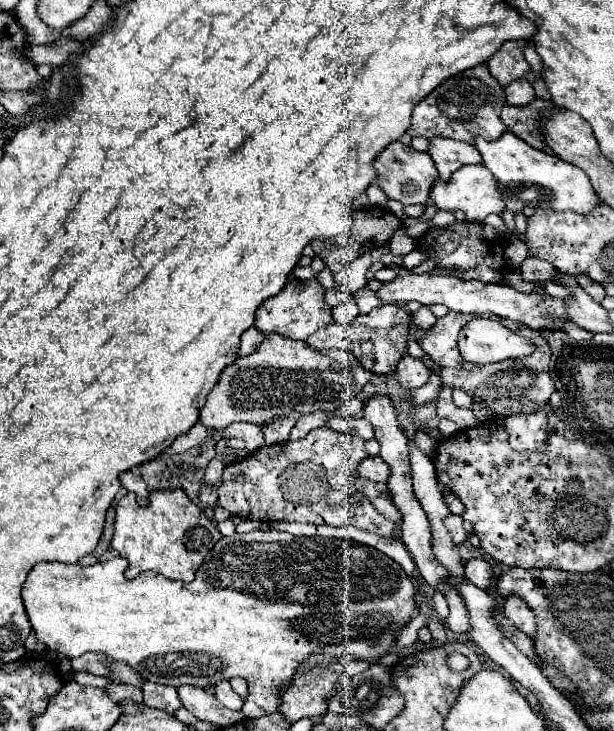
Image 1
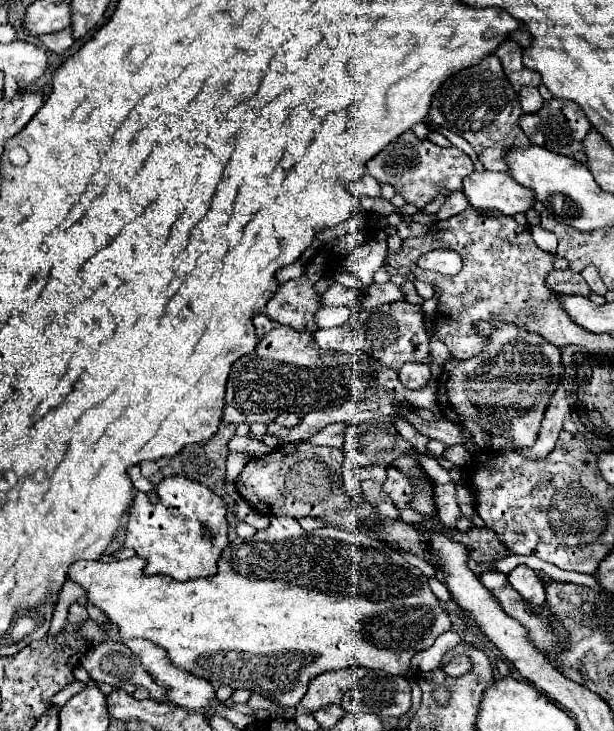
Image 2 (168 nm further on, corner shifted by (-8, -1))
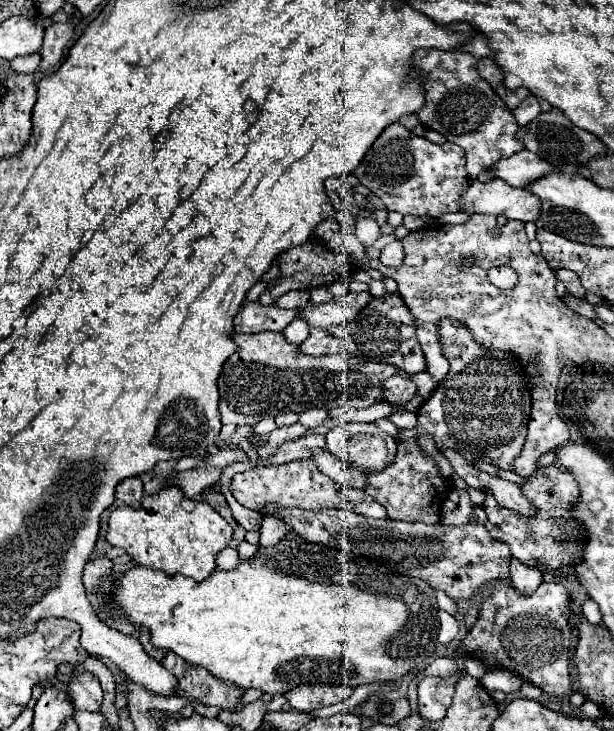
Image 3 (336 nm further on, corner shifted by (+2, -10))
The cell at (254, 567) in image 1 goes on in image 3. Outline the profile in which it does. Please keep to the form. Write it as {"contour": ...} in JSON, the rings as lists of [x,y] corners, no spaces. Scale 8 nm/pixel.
{"contour":[[[280,540],[276,546],[270,548],[260,548],[260,552],[248,560],[240,562],[236,570],[216,570],[212,572],[206,580],[196,582],[186,576],[170,576],[160,570],[152,570],[146,566],[136,566],[124,572],[122,578],[118,578],[118,588],[112,598],[110,612],[120,610],[130,616],[130,620],[136,626],[146,626],[152,632],[152,644],[158,648],[166,648],[176,652],[180,658],[208,668],[216,678],[220,680],[232,680],[234,684],[240,684],[242,688],[258,688],[266,694],[284,694],[286,690],[300,686],[300,684],[344,684],[350,688],[358,688],[362,684],[372,684],[372,682],[396,682],[404,678],[406,674],[414,672],[422,660],[430,658],[434,653],[435,647],[429,648],[440,629],[439,618],[436,618],[438,604],[436,604],[436,594],[430,588],[428,582],[420,578],[408,578],[400,574],[378,574],[378,564],[376,562],[362,562],[362,558],[346,558],[346,556],[336,556],[334,552],[324,550],[320,544],[308,544],[302,540]]]}

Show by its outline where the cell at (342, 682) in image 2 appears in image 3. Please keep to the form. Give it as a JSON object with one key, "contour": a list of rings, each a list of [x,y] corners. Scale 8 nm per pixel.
{"contour":[[[302,684],[292,688],[288,694],[288,704],[298,712],[310,712],[322,706],[330,706],[346,700],[352,694],[352,688],[330,686],[330,684]]]}

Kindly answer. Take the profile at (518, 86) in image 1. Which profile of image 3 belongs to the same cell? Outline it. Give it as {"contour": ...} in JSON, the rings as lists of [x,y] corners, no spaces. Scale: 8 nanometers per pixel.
{"contour":[[[530,94],[516,110],[512,110],[512,114],[514,114],[514,118],[516,118],[516,122],[518,122],[520,126],[530,124],[540,112],[542,112],[542,110],[540,110],[540,104],[538,104],[538,98],[532,96],[532,94]]]}

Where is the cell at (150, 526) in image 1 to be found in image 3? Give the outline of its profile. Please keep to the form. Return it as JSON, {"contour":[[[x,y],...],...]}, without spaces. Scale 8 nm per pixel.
{"contour":[[[162,488],[154,496],[144,496],[138,510],[118,506],[110,512],[106,540],[112,546],[124,548],[130,558],[154,570],[162,570],[170,576],[184,574],[194,580],[204,580],[216,568],[216,556],[232,540],[232,526],[202,500],[186,498],[180,488]]]}

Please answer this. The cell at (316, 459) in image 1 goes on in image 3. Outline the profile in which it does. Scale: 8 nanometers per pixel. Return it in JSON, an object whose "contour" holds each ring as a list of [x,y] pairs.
{"contour":[[[302,458],[282,466],[256,466],[246,472],[234,474],[230,482],[230,490],[234,498],[252,510],[260,510],[260,504],[280,504],[280,506],[296,506],[296,508],[334,508],[340,504],[336,484],[324,476],[312,460]]]}

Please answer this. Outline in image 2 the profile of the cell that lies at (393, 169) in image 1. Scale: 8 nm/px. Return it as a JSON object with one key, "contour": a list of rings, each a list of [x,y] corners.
{"contour":[[[412,131],[400,135],[394,143],[382,149],[374,159],[368,161],[368,173],[380,183],[388,183],[396,189],[406,203],[422,209],[440,193],[448,193],[462,187],[462,179],[474,171],[472,159],[456,147],[438,147],[428,139],[416,139]]]}

